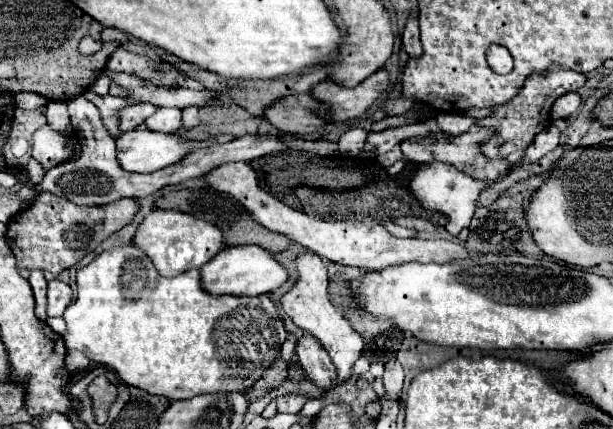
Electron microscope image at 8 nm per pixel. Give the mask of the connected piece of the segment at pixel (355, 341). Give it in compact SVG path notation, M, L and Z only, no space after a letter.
M297 253L295 263L297 263L297 283L281 297L281 307L297 327L313 335L323 345L323 349L329 353L329 357L337 367L337 385L343 385L351 377L351 367L363 351L363 337L357 331L353 331L349 321L327 299L325 261L315 253Z

